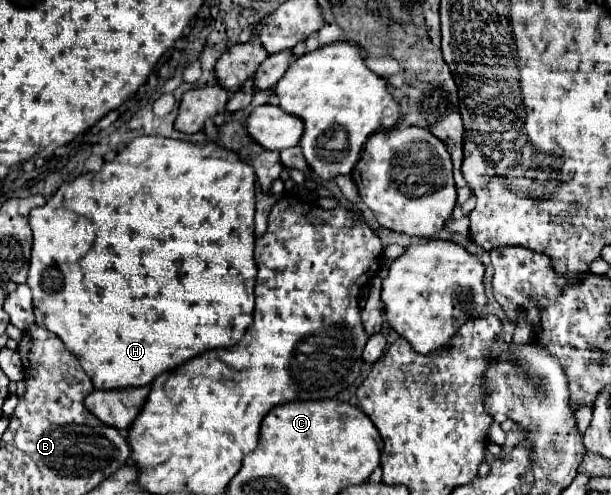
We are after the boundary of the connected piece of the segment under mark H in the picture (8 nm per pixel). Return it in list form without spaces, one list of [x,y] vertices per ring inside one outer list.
[[[139,136],[131,140],[127,148],[111,162],[105,162],[97,174],[87,172],[71,182],[61,184],[61,188],[45,202],[45,206],[31,210],[29,224],[33,230],[33,252],[27,284],[33,292],[35,322],[55,332],[65,342],[65,346],[79,358],[81,368],[87,372],[97,390],[147,386],[159,374],[177,368],[201,352],[235,346],[253,324],[253,286],[257,274],[257,264],[253,258],[253,216],[255,172],[251,172],[251,164],[243,164],[235,152],[227,152],[225,148],[219,148],[219,144],[211,142],[195,144],[163,136]]]

